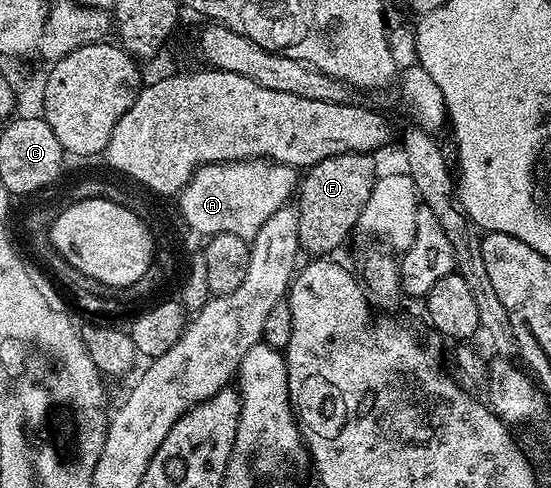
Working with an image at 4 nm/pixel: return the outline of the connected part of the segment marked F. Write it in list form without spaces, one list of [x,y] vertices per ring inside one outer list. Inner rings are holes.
[[[343,152],[313,164],[303,173],[298,188],[298,238],[305,253],[327,257],[343,246],[352,231],[357,231],[362,210],[370,202],[370,190],[374,190],[378,179],[376,158],[367,152]]]

